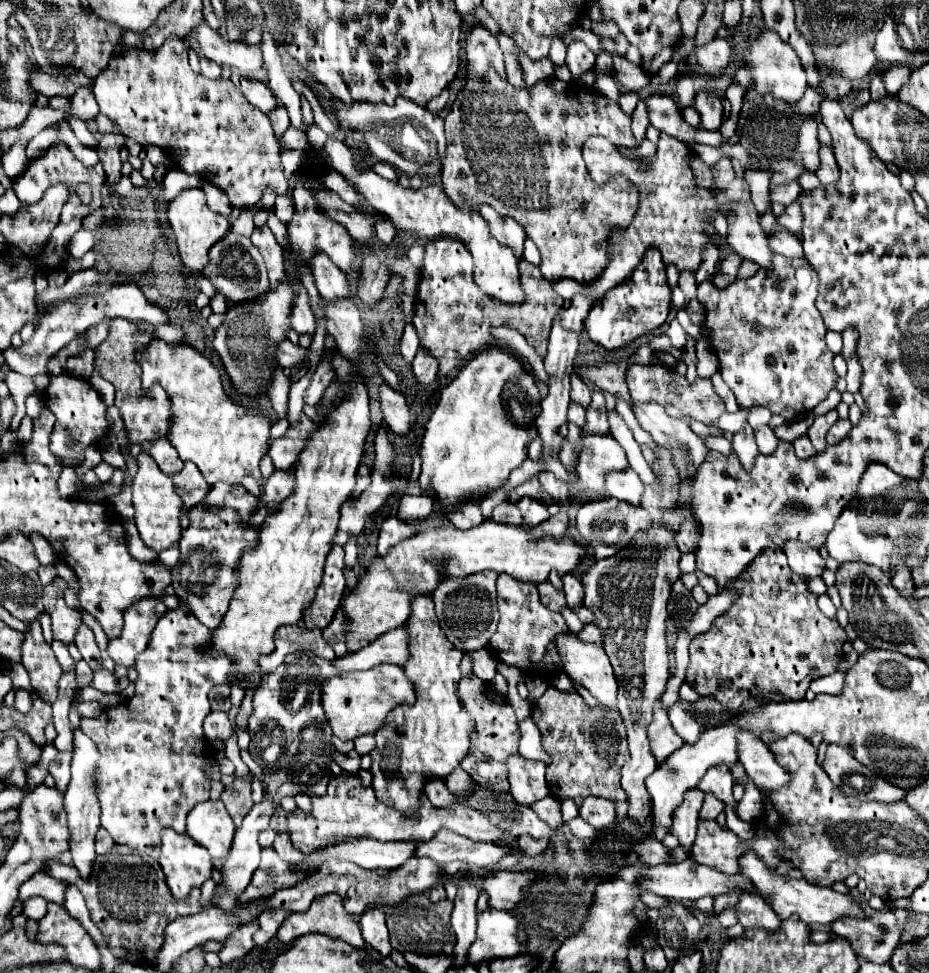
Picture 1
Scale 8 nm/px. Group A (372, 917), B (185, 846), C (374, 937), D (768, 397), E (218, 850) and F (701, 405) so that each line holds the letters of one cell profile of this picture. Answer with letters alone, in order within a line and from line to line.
A C
B
D
E
F

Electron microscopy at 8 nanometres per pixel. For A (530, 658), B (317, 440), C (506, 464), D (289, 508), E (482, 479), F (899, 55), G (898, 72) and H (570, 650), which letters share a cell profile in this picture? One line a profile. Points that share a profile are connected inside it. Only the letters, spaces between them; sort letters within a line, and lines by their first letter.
A
B D
C E
F
G
H

